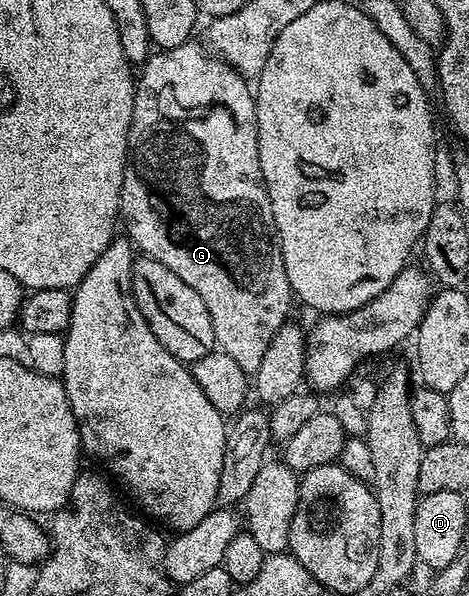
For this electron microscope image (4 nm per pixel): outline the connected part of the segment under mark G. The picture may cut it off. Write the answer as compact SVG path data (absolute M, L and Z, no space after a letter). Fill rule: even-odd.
M187 42L168 48L158 50L147 59L146 63L141 65L140 75L136 80L134 89L134 109L132 110L132 122L130 123L130 143L128 145L128 155L126 158L126 169L124 170L124 182L122 183L122 203L120 205L120 216L126 220L125 235L132 241L135 249L141 255L156 258L156 262L164 262L164 266L168 266L168 270L172 270L176 274L176 278L184 278L184 282L188 282L188 286L192 286L192 290L196 290L196 294L200 294L200 298L204 298L204 306L208 306L208 314L212 318L212 330L214 331L214 343L217 351L228 354L228 358L232 358L236 362L236 366L240 366L240 370L244 370L248 374L253 374L256 370L260 370L260 361L264 359L264 354L268 350L268 342L272 342L272 338L276 338L276 330L280 330L280 326L287 323L290 312L290 300L292 301L292 293L290 291L290 283L288 282L288 274L284 270L284 262L282 261L282 249L278 247L278 233L274 231L274 215L272 214L272 202L268 198L268 190L264 186L264 178L260 170L260 154L258 153L258 115L254 109L256 99L255 93L248 85L247 77L241 76L230 64L225 60L219 60L217 56L211 54L205 47L202 48L195 42Z

